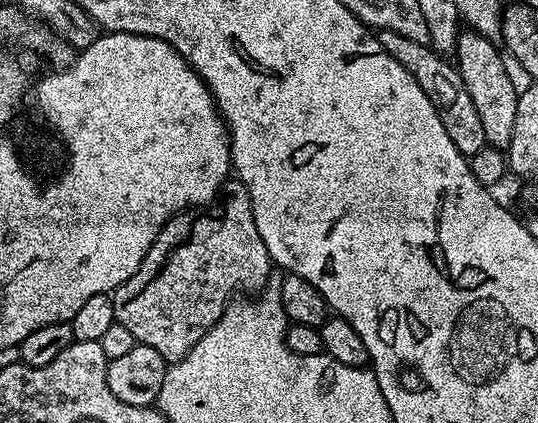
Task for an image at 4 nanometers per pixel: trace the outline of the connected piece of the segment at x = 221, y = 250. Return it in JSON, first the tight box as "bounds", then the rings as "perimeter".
{"bounds":[110,179,273,363],"perimeter":[[[229,179],[206,207],[188,209],[167,220],[141,267],[110,294],[115,323],[124,326],[138,344],[153,347],[153,351],[169,363],[177,362],[199,342],[201,335],[214,327],[217,319],[221,319],[223,310],[232,300],[231,292],[250,285],[262,286],[263,276],[270,269],[273,269],[273,262],[261,239],[261,231],[257,231],[249,191],[242,181]]]}

